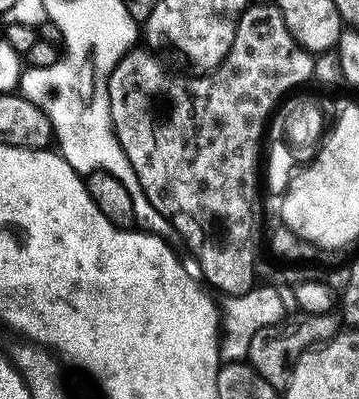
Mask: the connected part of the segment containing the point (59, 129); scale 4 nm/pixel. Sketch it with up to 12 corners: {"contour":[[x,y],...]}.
{"contour":[[65,53],[24,68],[17,89],[49,117],[57,149],[84,177],[109,172],[136,226],[173,241],[115,135],[114,68]]}

